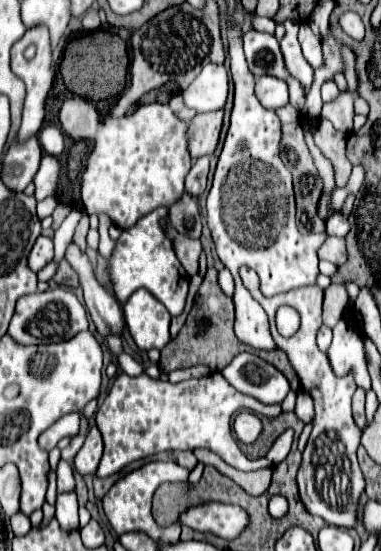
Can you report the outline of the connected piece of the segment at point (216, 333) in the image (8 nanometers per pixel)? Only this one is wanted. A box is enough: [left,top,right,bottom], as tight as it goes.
[159,267,253,373]

